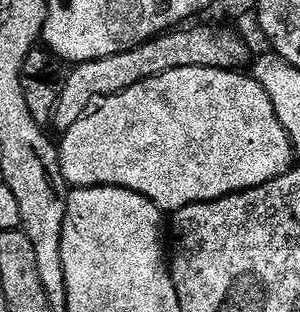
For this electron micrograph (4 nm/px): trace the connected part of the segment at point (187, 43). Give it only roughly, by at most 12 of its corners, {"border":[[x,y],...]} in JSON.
{"border":[[177,27],[75,66],[51,124],[74,127],[97,99],[182,67],[249,64],[228,29]]}

